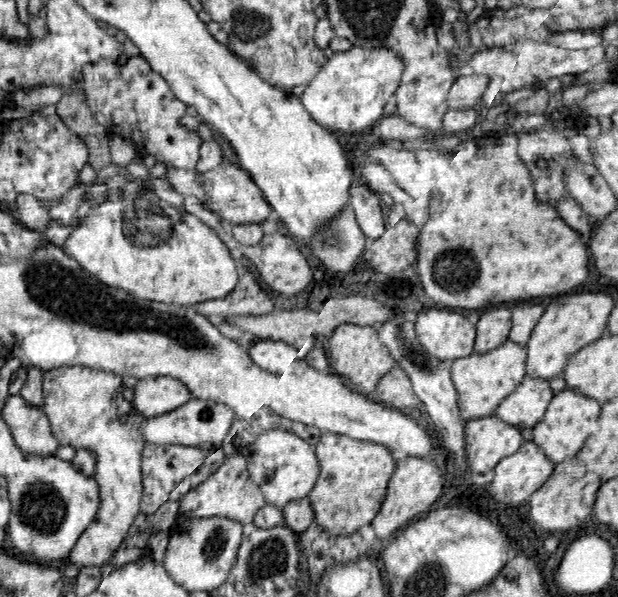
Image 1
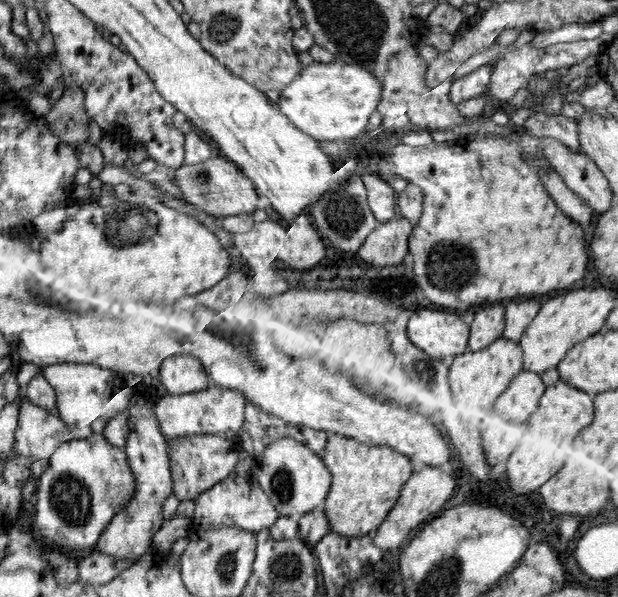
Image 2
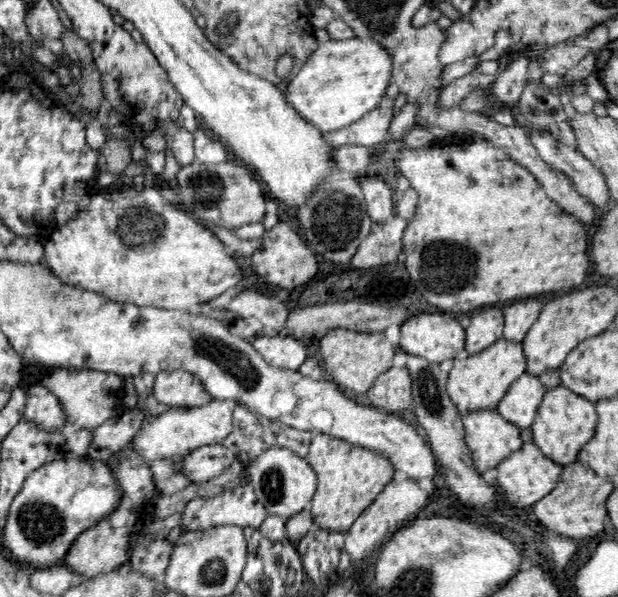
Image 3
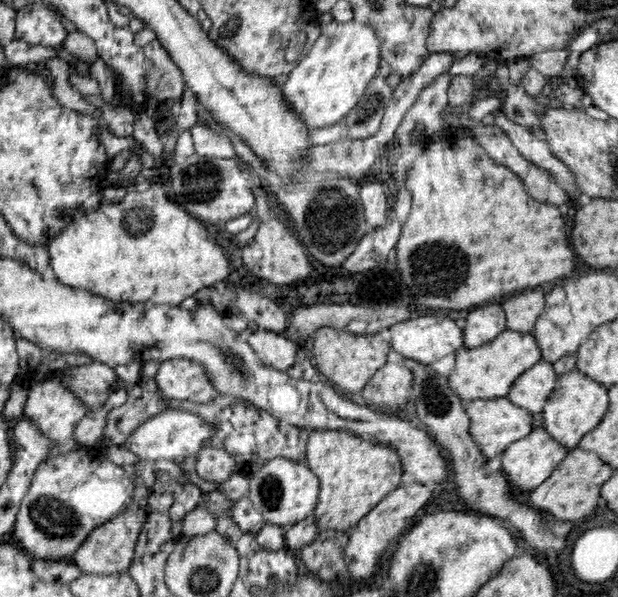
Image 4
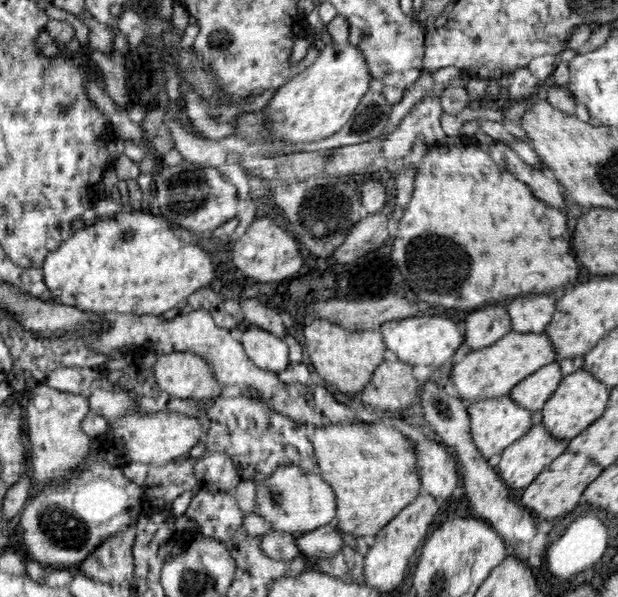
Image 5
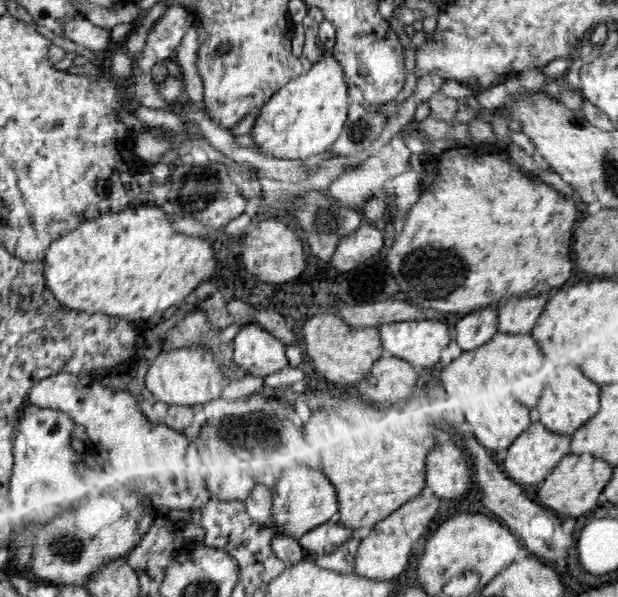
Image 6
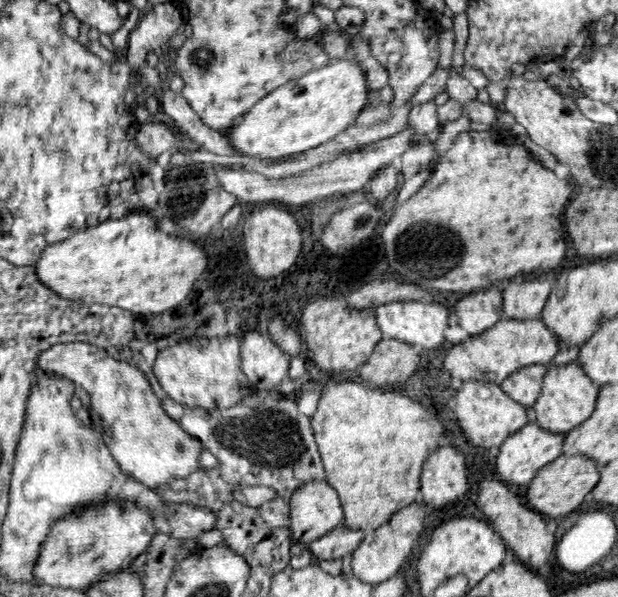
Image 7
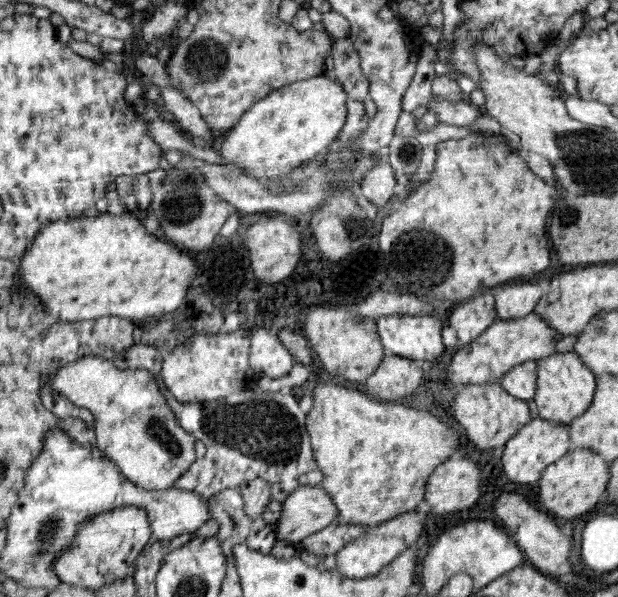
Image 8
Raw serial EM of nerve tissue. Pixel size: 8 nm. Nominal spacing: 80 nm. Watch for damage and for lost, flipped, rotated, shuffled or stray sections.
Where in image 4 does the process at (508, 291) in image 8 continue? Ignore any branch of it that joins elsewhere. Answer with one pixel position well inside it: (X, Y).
(523, 311)

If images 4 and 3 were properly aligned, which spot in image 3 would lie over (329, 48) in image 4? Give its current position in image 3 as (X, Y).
(324, 65)

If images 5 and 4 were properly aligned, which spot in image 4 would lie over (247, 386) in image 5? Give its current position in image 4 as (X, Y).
(250, 388)

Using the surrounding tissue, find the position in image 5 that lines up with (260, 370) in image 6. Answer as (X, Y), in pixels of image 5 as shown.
(264, 370)

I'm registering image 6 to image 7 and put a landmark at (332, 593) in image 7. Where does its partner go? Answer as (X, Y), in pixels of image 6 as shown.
(329, 589)

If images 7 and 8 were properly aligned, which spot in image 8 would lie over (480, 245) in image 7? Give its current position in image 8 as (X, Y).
(474, 256)

